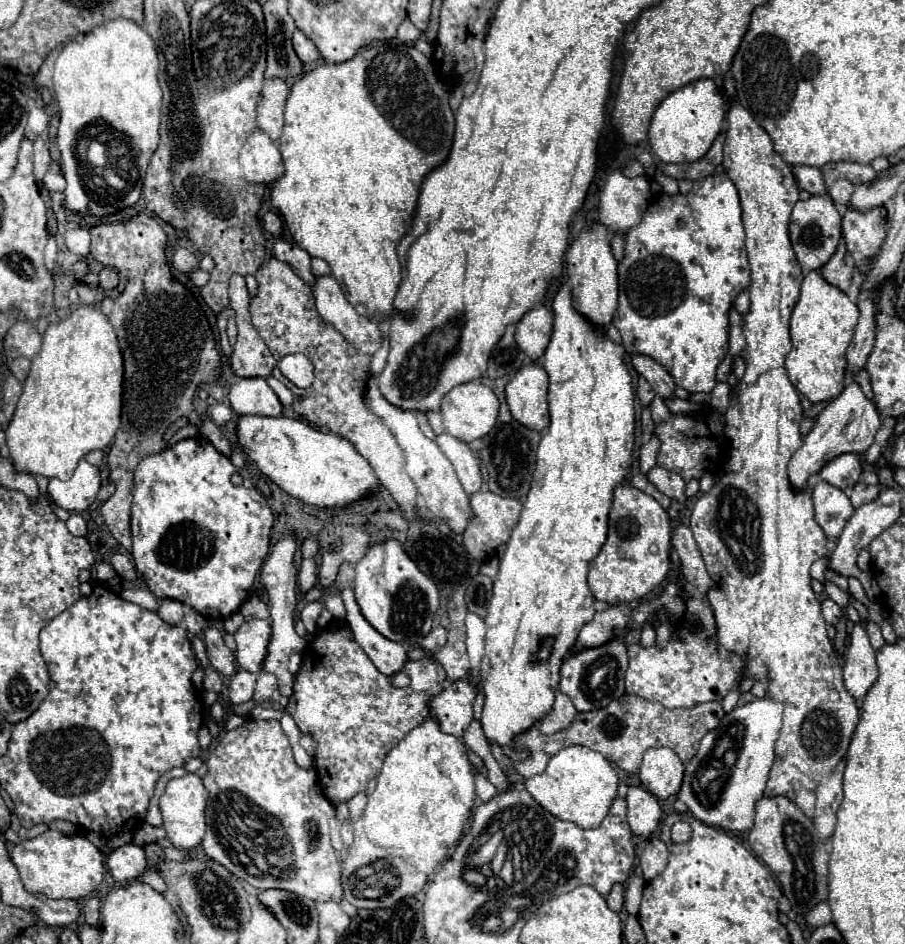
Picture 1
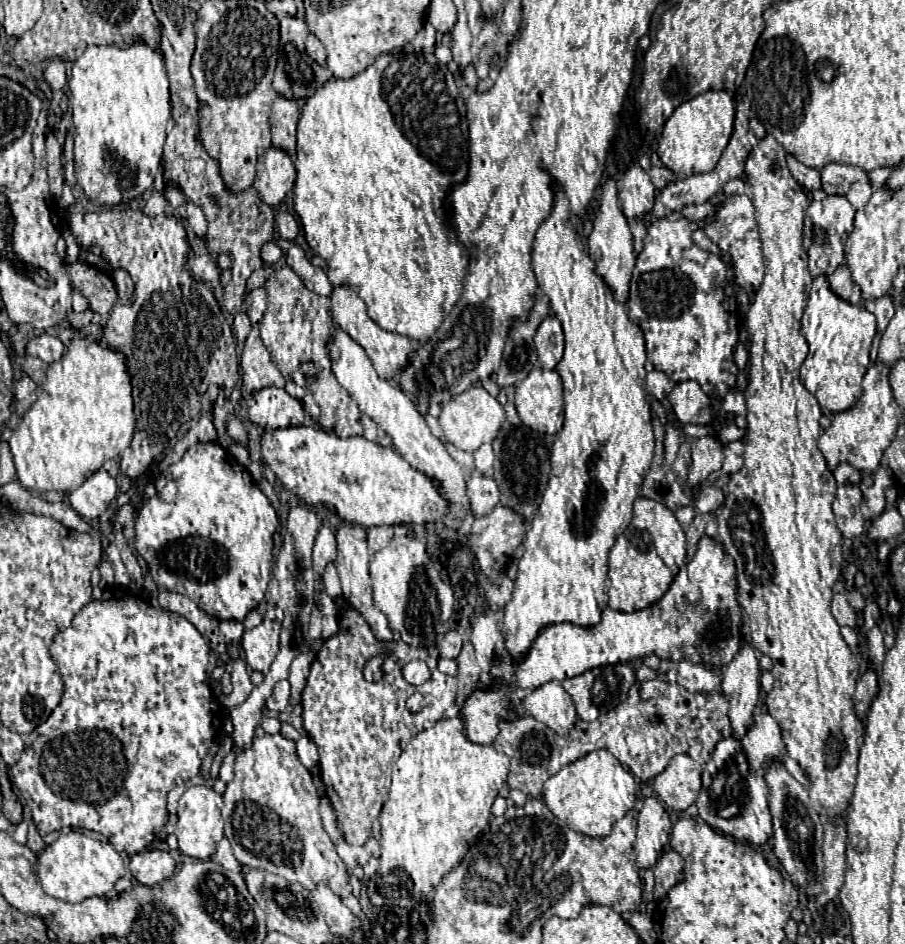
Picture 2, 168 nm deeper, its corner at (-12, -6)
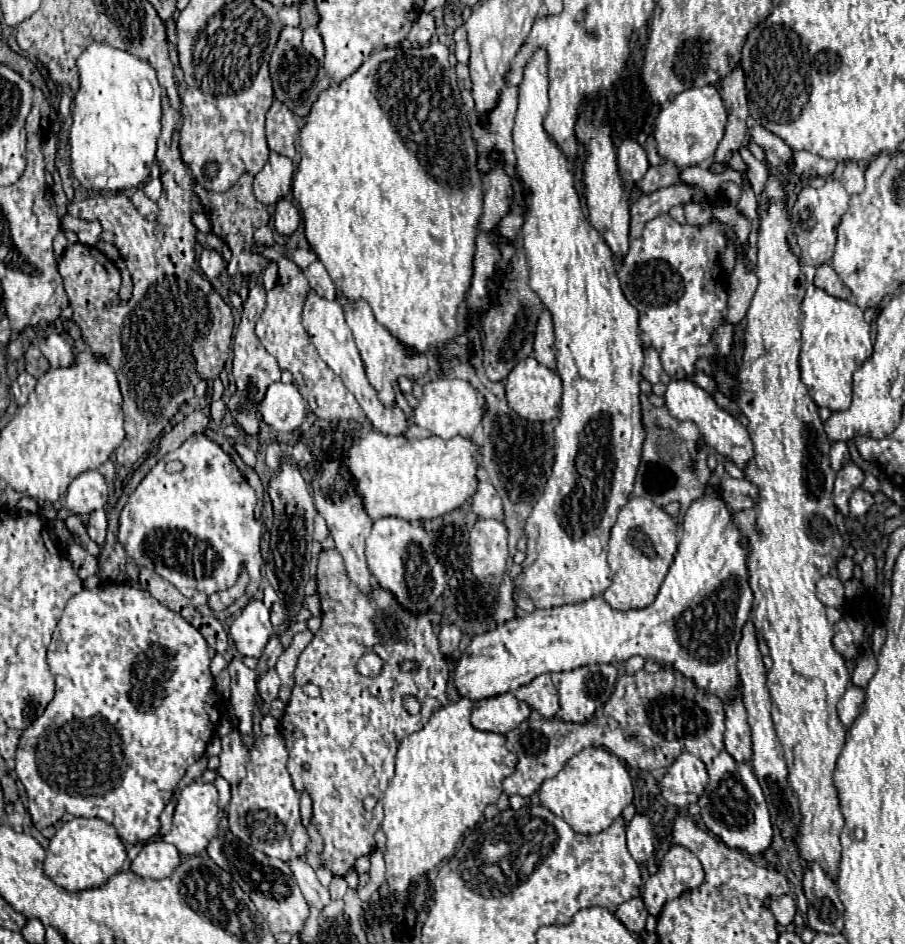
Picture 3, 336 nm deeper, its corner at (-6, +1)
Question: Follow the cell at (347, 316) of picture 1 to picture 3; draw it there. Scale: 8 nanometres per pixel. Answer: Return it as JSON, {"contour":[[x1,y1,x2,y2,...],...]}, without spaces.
{"contour":[[337,298,337,302,343,306,345,310,345,320,353,332,353,338,357,342,357,348,361,352,361,360,365,364,365,374,371,382,371,386,379,392,379,400,383,402,383,406,393,406,395,404,395,390,393,390,393,382,399,378,399,376,407,376,409,380,417,380,419,376,425,376,427,372,427,356,425,354,417,354,417,352,411,352,407,350,399,340,395,340,389,330,385,326,381,326,369,304,365,300,359,300,359,302,349,302,347,298]]}

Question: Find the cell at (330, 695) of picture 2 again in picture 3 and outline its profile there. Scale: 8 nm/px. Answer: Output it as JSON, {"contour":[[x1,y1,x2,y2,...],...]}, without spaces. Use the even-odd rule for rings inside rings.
{"contour":[[321,550,319,554,319,566,317,566,317,596,321,600,321,628,319,632,313,636,313,640,307,644,307,648,301,652,299,656,299,662,297,662,297,668,295,668,295,688,293,688,293,694,287,702,287,708,285,708,285,714,279,722,279,732,285,740,285,746,287,746,287,752,289,752,289,762,287,762,287,770,293,778,293,786,297,792,309,792,311,800,313,800,313,818,311,818,311,824,319,830,319,834,323,836,323,842,327,848,323,848,323,852,319,854,319,864,323,864,333,876,347,876,349,870,355,866,355,860,361,858,361,856,369,856,373,850,375,850,375,832,379,830,381,826,381,818,375,810,365,810,363,806,363,798,365,796,381,796,383,790,387,788,389,780,393,778,393,772,395,772,395,754,397,754,397,746,401,742,401,738,421,730,425,726,425,722,429,722,431,714,437,712,439,708,443,708,447,704,447,680,449,680,449,664,447,664,447,658,439,652,439,644,437,644,437,636,439,636,439,630,441,630,441,614,437,614,435,610,429,610,429,614,409,614,409,610,405,610,397,598,393,598,393,594,389,594,389,590,381,590,381,586,371,586,371,592,369,594,361,594,361,590,357,590,357,586,353,586,353,582,349,580,349,576,345,574,345,564,341,562,341,554,337,554,337,550],[393,640,393,642,389,642],[367,652,375,652,381,660,383,660,383,670,369,678,369,676,363,676,357,672,355,664,357,660,367,654],[403,662,415,662,415,668,411,672,403,672,401,670,401,664],[307,682,313,682,321,688,321,694,317,698,309,698,305,692,303,692,303,686],[405,696,415,696,419,702,421,702,421,710,419,714,409,714,405,708,403,708,403,698],[303,764,309,764,309,770,303,772]]}

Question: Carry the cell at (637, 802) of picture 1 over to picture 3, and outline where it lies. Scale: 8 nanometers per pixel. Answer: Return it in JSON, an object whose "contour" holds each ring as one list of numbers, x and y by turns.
{"contour":[[635,816,627,826,627,848,635,862,643,864,653,854,653,834,647,816]]}

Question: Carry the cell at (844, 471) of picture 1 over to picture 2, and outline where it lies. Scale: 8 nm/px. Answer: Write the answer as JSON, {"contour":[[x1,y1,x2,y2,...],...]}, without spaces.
{"contour":[[841,463,841,465,833,471,833,475,835,475,837,485,847,485,847,483,859,485,859,481,861,481,861,473,859,473,855,467,851,467,849,463]]}

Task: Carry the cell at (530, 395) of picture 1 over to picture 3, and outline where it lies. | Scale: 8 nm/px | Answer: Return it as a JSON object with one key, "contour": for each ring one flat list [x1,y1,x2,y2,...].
{"contour":[[525,358,517,362,517,366,509,372,505,380,507,402,509,406,521,414,521,418,531,422,549,422,557,416,561,406,561,378,557,372,539,364,535,358]]}

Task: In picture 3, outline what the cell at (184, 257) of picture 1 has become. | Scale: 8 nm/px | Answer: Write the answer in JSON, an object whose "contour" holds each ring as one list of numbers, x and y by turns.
{"contour":[[205,248,203,254,201,254,201,258,199,258,199,266,201,266,203,274,209,280,213,280,213,278,217,278,225,270,225,260,221,258,221,254,217,250]]}

